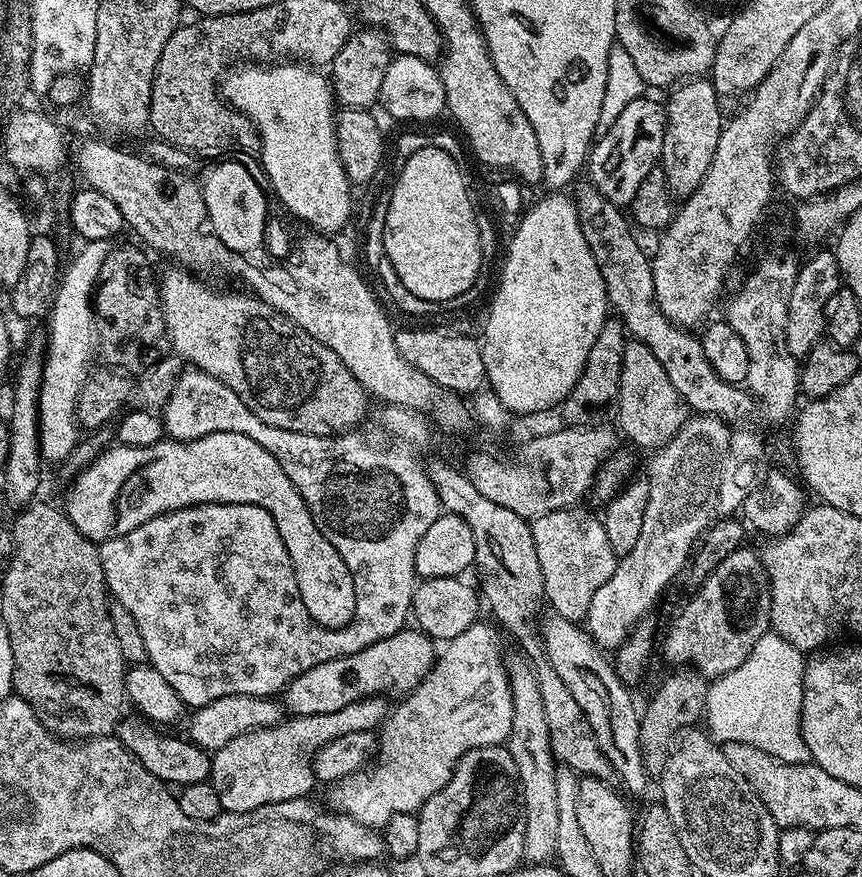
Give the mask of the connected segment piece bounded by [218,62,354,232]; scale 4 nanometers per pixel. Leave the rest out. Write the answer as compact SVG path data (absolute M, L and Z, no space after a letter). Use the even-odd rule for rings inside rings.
M244 62L236 67L221 79L218 91L229 105L243 112L255 124L260 134L258 157L264 163L262 172L267 176L271 191L280 201L283 211L297 216L302 223L320 232L338 231L352 212L354 188L338 158L336 118L332 108L334 97L329 77L303 62Z

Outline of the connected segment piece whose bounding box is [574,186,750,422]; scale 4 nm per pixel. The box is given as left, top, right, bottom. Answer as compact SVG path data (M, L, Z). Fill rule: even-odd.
M591 186L578 189L574 203L586 246L590 246L594 262L598 262L598 274L602 274L611 311L623 322L627 335L640 344L645 344L650 354L658 358L658 363L662 370L666 370L674 390L682 394L693 413L719 416L728 422L732 422L735 416L742 415L748 408L749 393L743 387L718 378L710 362L706 362L706 354L699 339L695 335L692 337L691 331L673 324L666 318L666 314L662 314L654 294L652 261L634 240L629 217L625 213L624 217L617 205L598 194L598 190Z

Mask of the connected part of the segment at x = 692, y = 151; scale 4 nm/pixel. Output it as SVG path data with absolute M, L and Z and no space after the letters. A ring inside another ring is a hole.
M693 78L683 81L675 85L667 96L659 167L664 170L668 192L677 201L683 202L690 194L694 194L694 190L698 190L698 182L706 178L706 170L714 158L714 149L718 146L726 116L720 113L721 101L711 79Z

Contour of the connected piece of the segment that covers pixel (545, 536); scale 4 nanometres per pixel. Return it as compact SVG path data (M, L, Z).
M561 510L542 514L531 521L534 550L538 550L538 566L542 566L544 600L547 607L562 618L584 622L588 619L594 590L599 590L614 574L618 557L606 538L606 530L599 519L580 510Z

